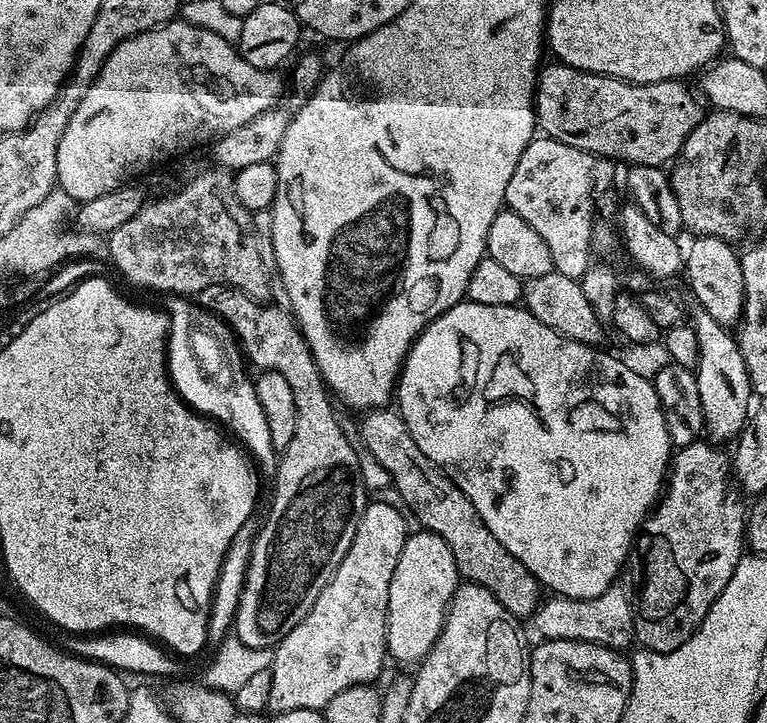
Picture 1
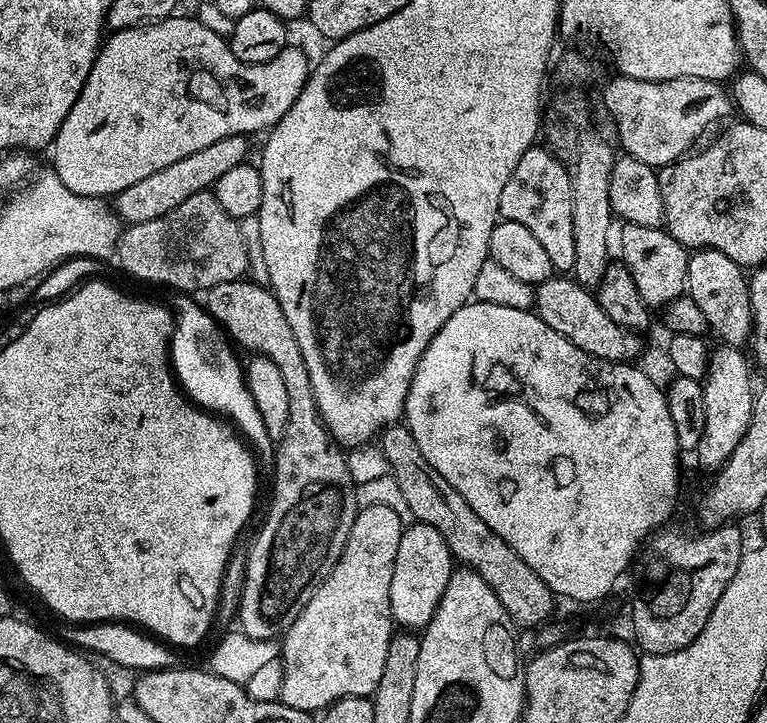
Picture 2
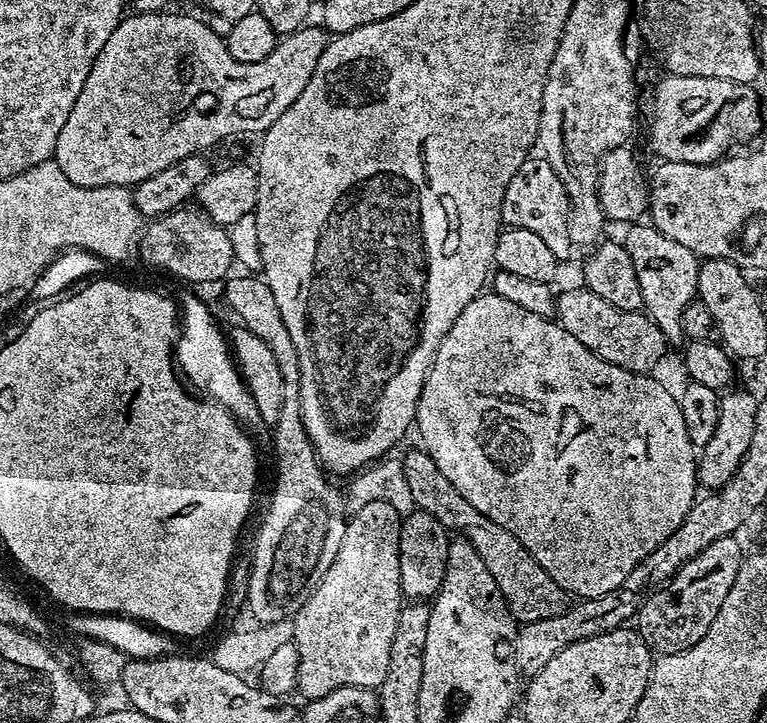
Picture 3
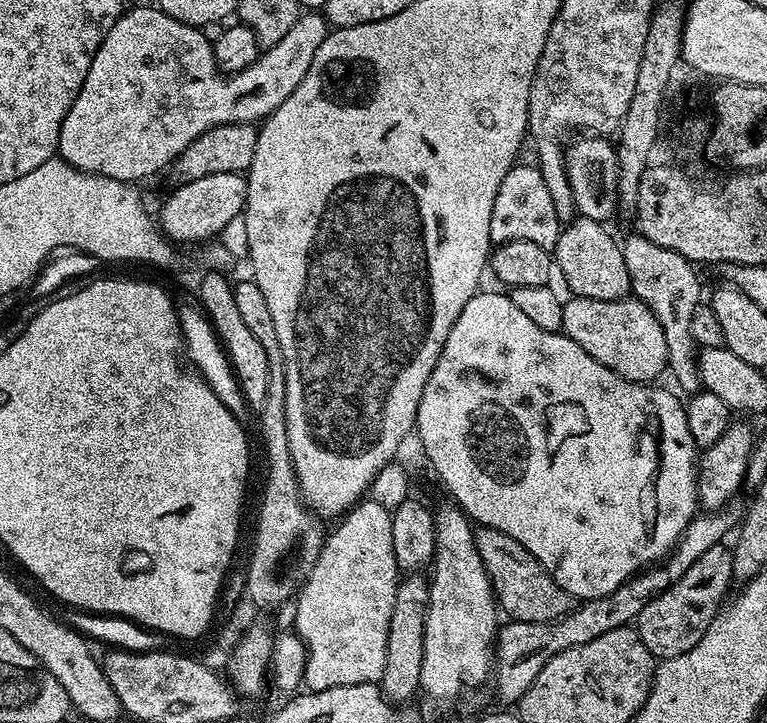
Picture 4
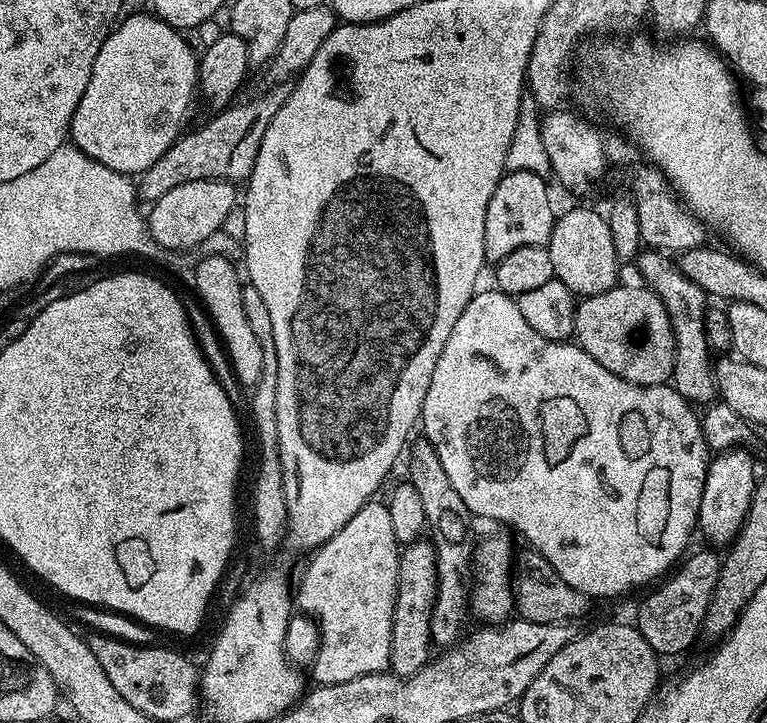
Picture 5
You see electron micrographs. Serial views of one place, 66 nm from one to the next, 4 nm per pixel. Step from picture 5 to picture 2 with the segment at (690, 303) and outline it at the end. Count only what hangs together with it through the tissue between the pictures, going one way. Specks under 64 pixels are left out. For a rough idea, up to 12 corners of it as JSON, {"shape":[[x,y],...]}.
{"shape":[[625,223],[622,263],[649,309],[685,295],[689,249]]}

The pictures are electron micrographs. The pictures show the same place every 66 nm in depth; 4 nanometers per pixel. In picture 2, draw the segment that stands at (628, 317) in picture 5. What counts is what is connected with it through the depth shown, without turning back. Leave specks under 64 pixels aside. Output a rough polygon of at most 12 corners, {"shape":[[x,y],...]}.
{"shape":[[564,274],[535,285],[534,311],[592,356],[635,361],[641,337]]}

